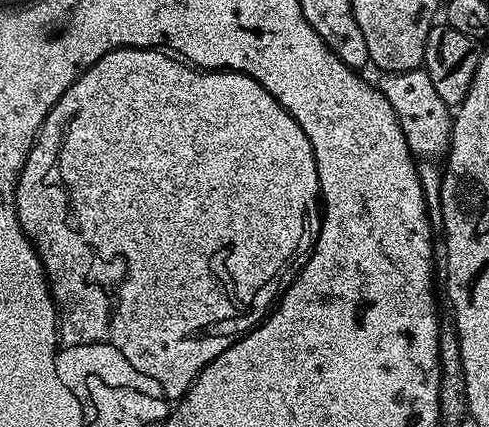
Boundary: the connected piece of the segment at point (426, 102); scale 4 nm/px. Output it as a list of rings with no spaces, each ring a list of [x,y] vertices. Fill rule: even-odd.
[[[420,67],[403,73],[385,73],[379,78],[381,79],[377,81],[377,86],[397,113],[412,154],[421,159],[437,159],[444,156],[451,143],[454,118],[451,108],[438,96],[427,71]]]

